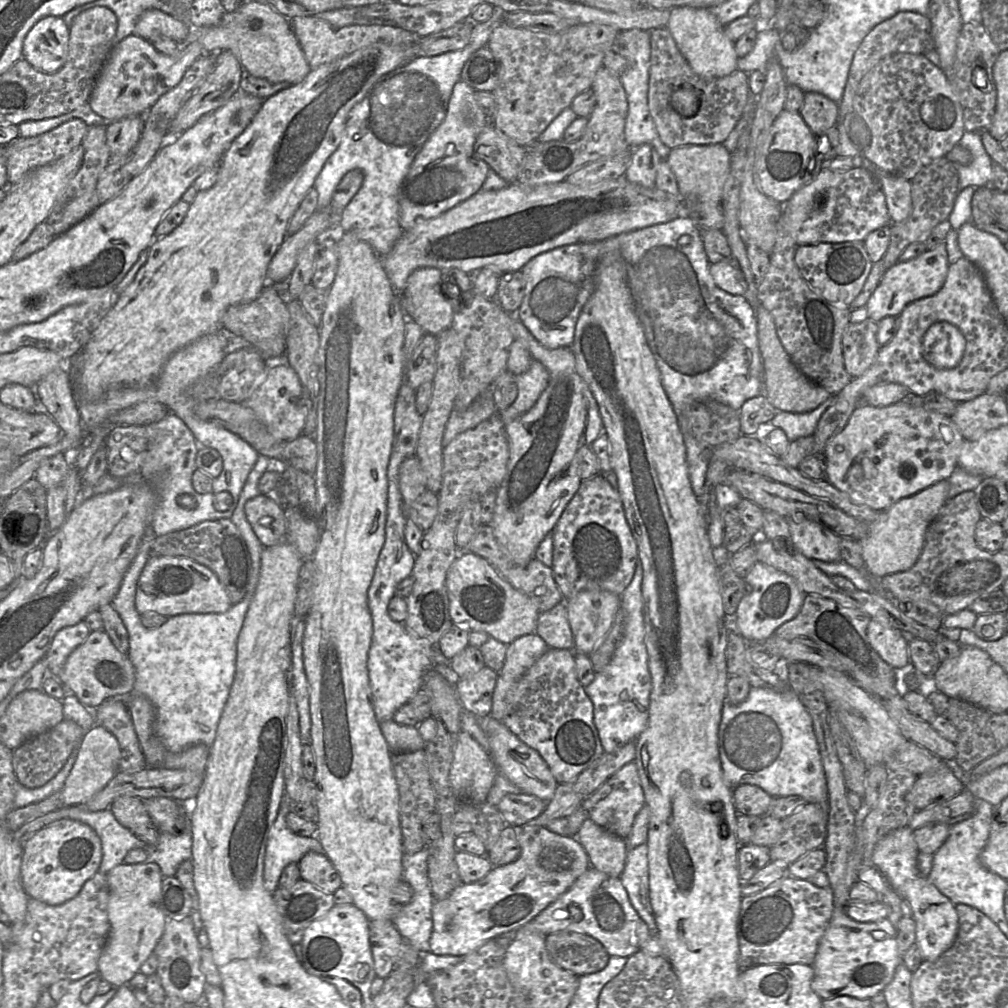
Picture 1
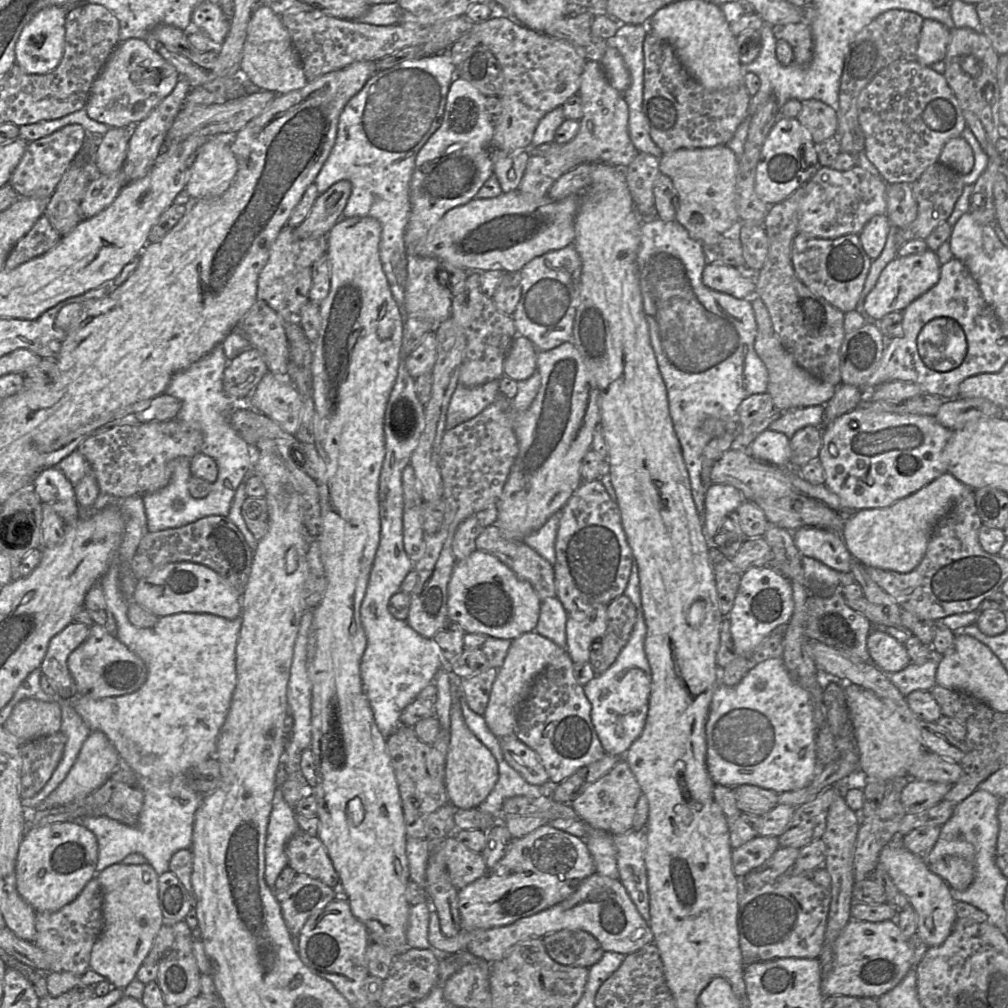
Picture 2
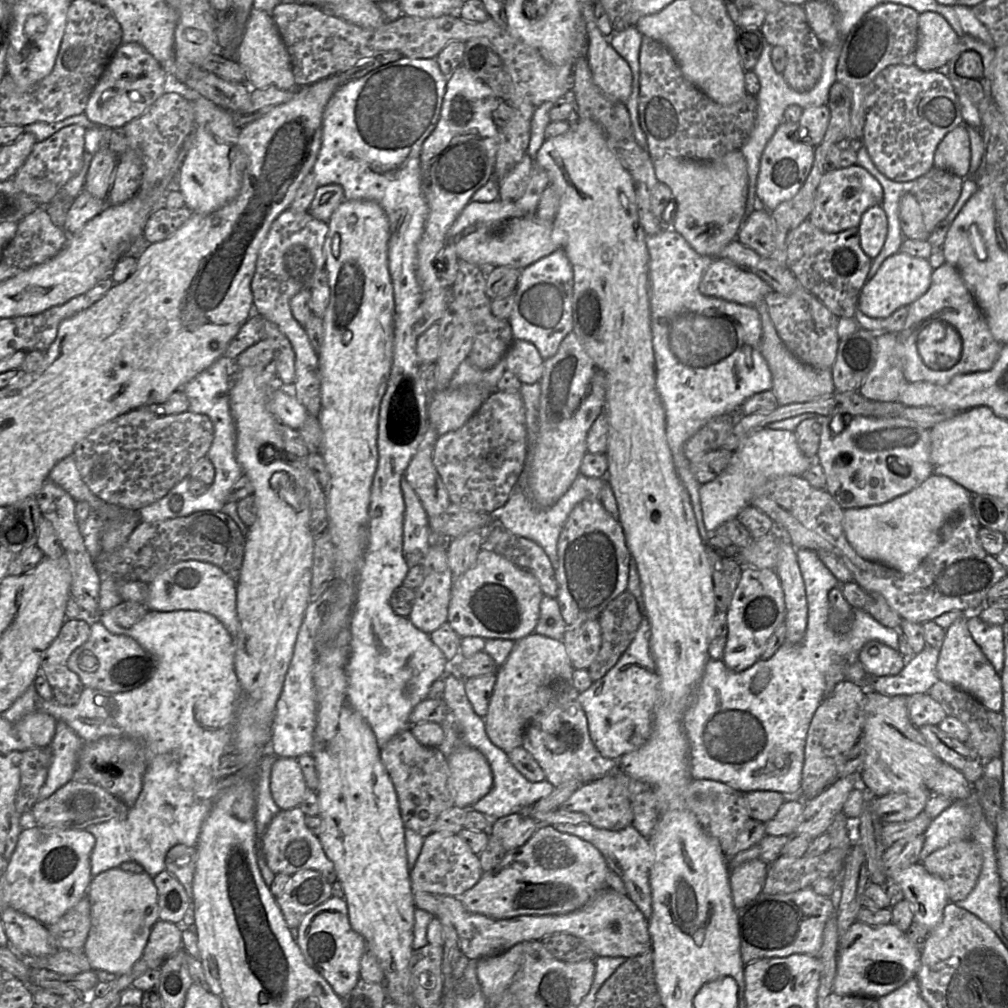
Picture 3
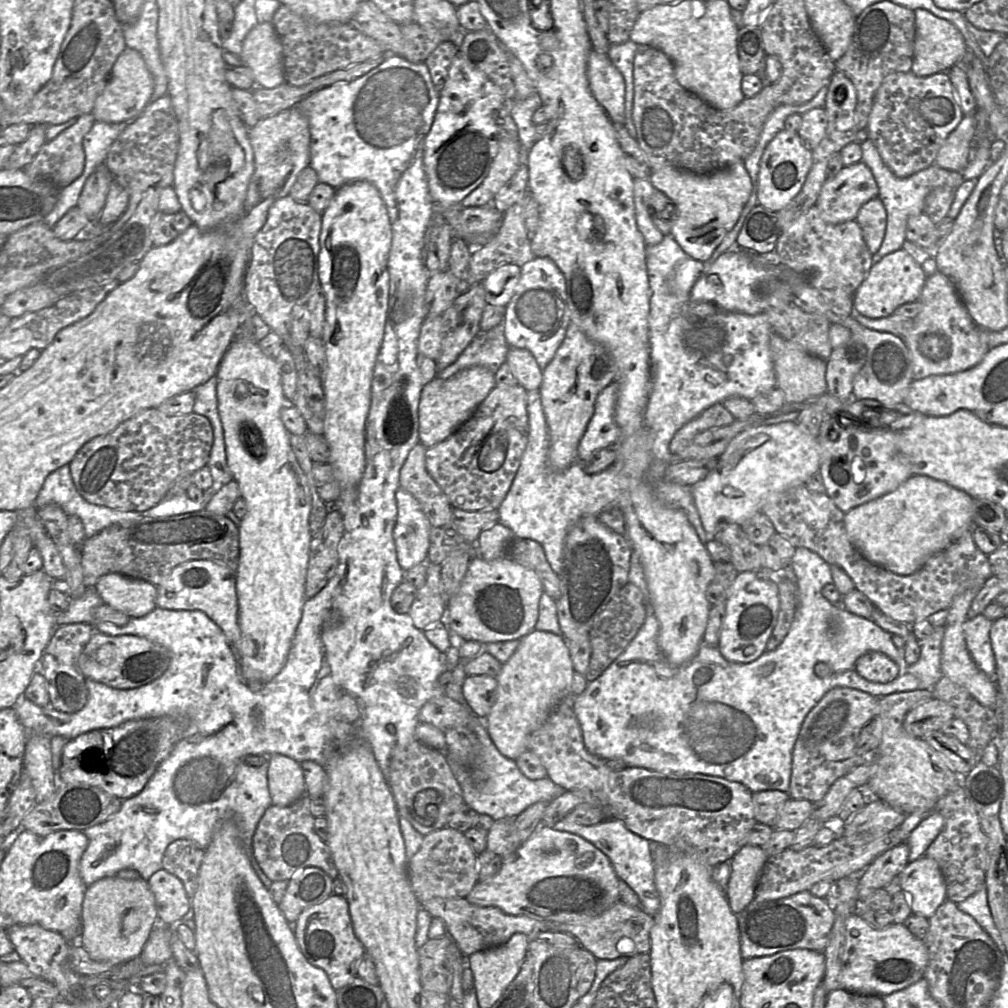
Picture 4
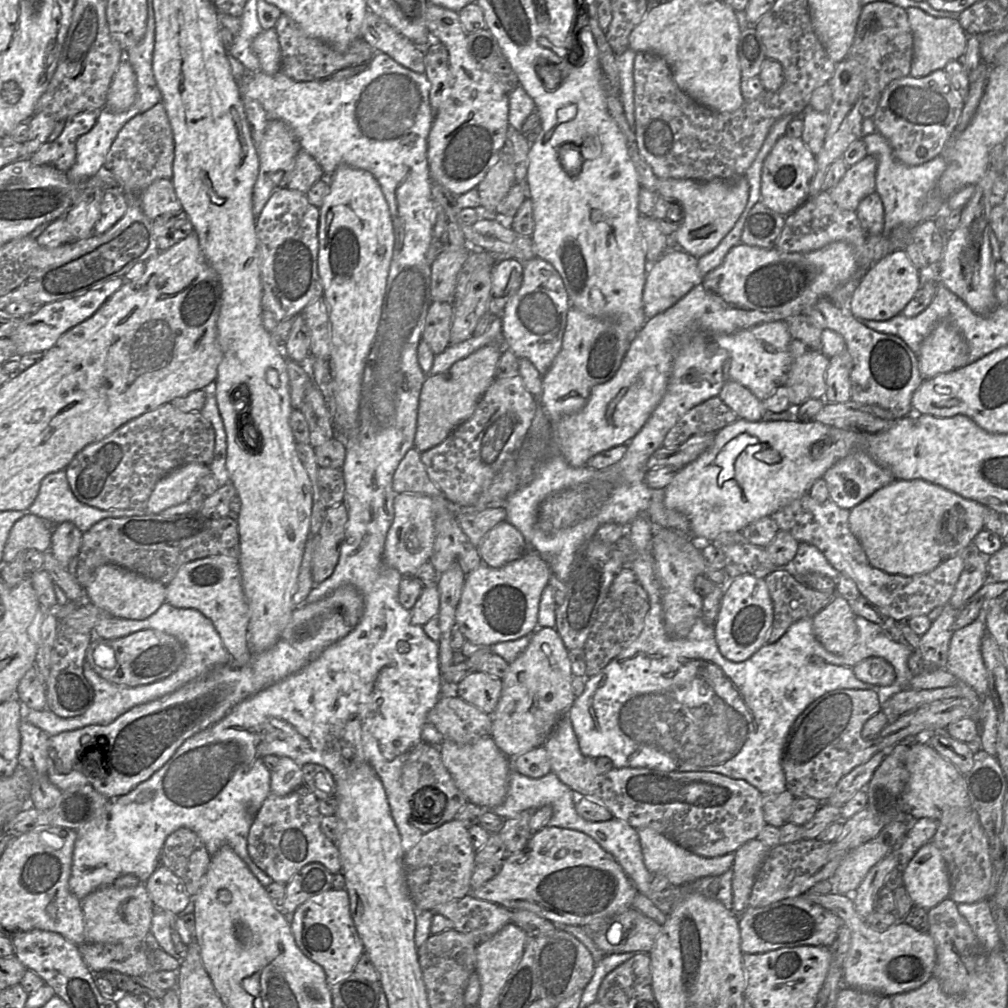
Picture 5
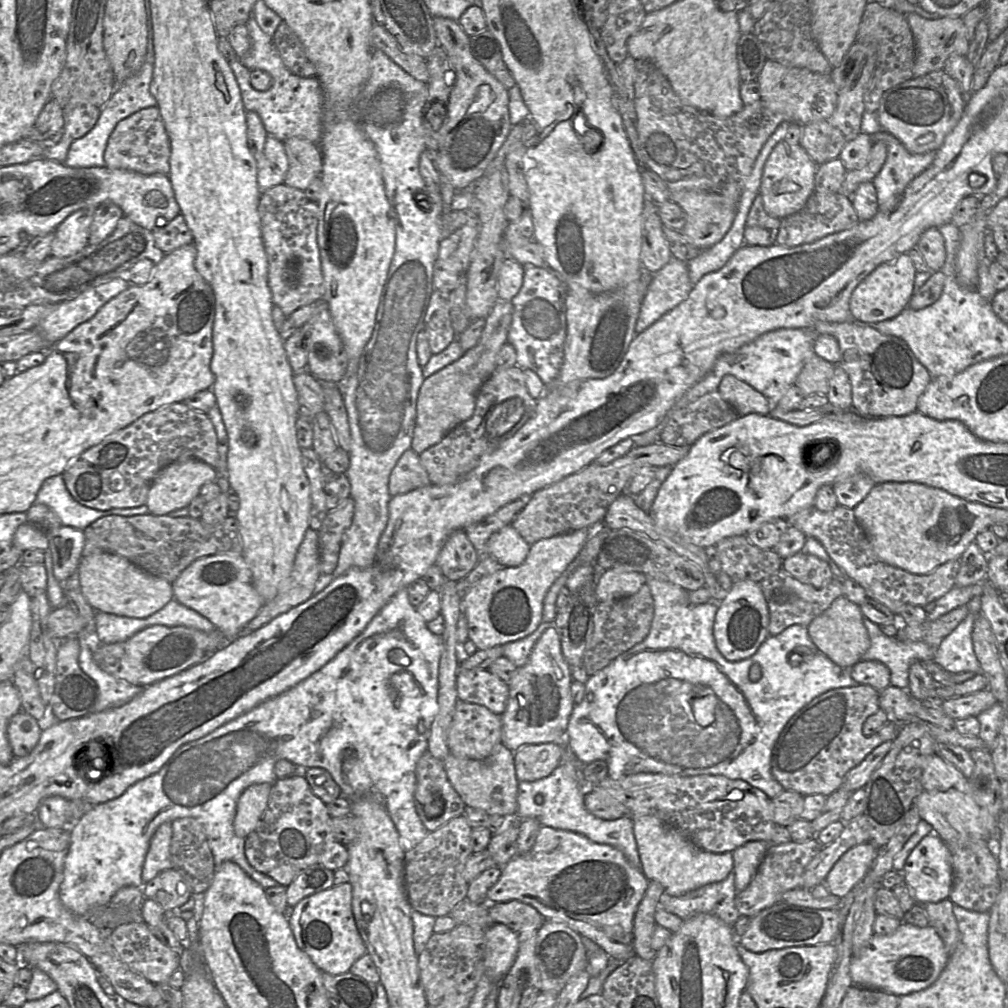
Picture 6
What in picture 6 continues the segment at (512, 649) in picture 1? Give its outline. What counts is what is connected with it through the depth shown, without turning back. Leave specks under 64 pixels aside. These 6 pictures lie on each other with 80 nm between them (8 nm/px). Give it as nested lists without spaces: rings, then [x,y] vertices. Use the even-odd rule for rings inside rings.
[[[554,626],[546,629],[534,645],[529,659],[522,667],[518,667],[508,683],[509,697],[504,713],[501,715],[501,743],[512,752],[528,744],[548,742],[561,743],[565,740],[568,722],[574,708],[571,695],[571,666],[565,661],[558,632]]]

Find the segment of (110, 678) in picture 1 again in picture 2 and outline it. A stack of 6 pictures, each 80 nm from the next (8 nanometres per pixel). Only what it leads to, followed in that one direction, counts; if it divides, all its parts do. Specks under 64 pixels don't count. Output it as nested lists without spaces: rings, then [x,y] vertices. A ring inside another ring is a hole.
[[[94,623],[86,640],[74,649],[67,666],[77,688],[77,695],[93,699],[121,696],[138,690],[146,681],[148,671],[144,661],[126,647],[116,636],[109,634],[104,627]],[[92,660],[92,667],[85,668],[83,661]]]

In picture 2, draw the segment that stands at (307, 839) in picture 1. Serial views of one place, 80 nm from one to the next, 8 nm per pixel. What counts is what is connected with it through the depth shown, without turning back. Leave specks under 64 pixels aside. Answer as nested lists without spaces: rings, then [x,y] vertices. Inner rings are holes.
[[[277,787],[273,797],[264,848],[264,877],[267,885],[272,889],[274,889],[277,877],[288,865],[286,845],[300,830],[294,818],[295,813],[293,807],[285,801],[281,788]]]

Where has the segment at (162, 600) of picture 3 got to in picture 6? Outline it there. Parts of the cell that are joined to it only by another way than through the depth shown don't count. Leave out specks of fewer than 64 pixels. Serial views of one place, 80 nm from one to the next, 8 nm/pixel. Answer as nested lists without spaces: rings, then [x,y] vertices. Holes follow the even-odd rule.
[[[217,554],[201,557],[181,572],[172,583],[172,588],[175,600],[206,617],[229,639],[244,633],[246,624],[264,605],[242,555]]]

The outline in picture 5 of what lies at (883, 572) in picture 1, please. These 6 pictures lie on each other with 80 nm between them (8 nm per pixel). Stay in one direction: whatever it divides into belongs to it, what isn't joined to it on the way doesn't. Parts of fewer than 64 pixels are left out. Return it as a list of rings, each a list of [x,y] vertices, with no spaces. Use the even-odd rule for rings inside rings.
[[[922,479],[894,480],[849,510],[848,521],[851,532],[874,567],[892,574],[913,576],[930,572],[946,559],[971,549],[975,537],[985,529],[985,510],[986,507],[979,502]]]

